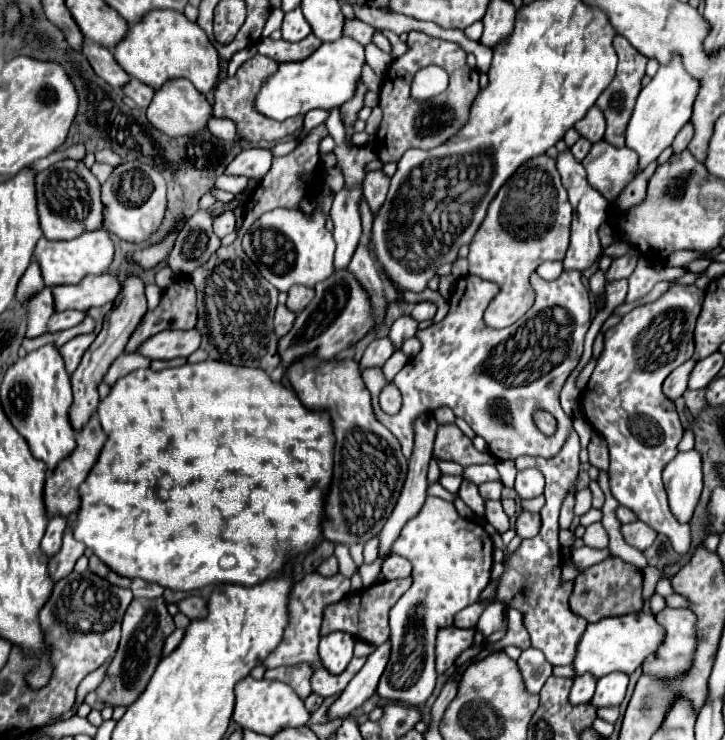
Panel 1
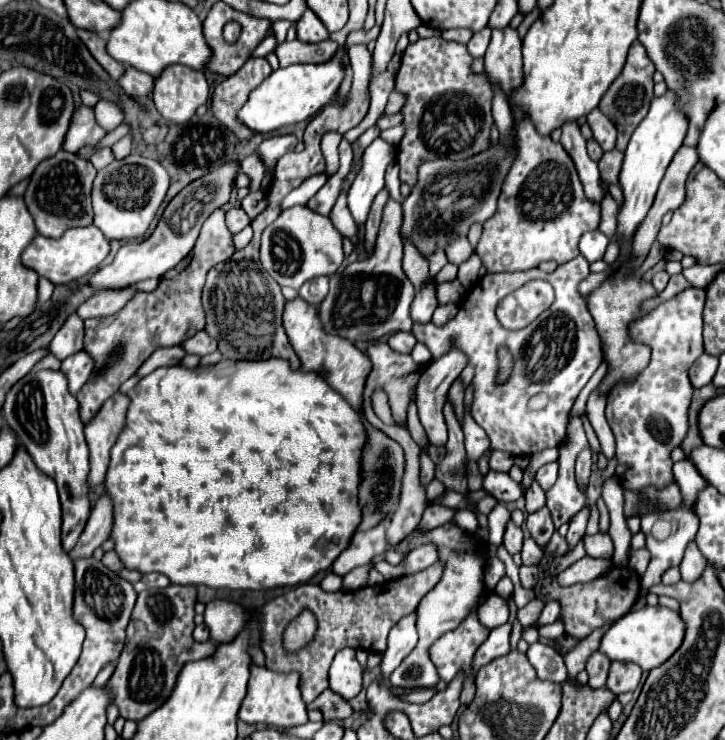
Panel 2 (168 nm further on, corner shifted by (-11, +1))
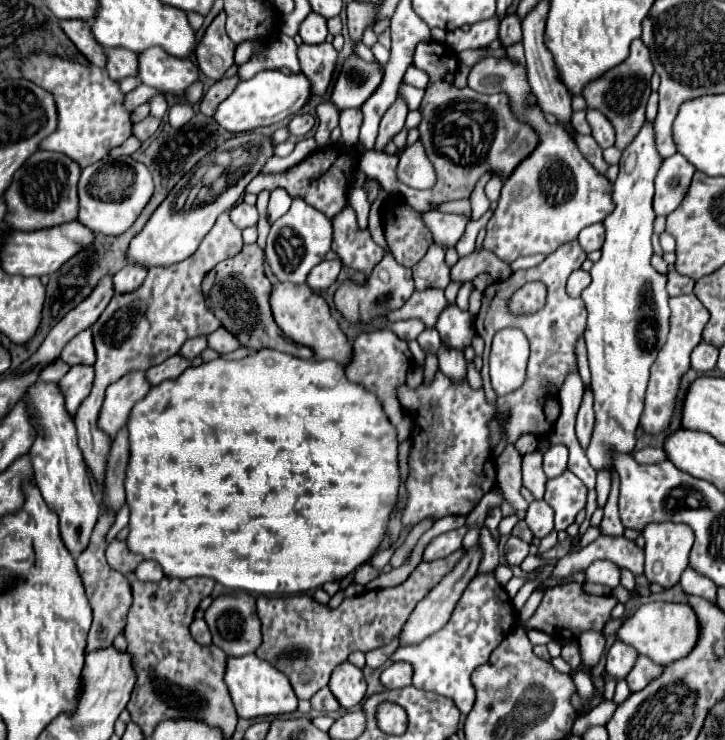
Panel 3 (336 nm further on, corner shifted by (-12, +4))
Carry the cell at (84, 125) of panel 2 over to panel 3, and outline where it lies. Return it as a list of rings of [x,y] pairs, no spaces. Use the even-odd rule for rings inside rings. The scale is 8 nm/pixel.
[[[32,54],[20,66],[24,78],[54,94],[58,106],[58,130],[44,138],[40,150],[54,150],[70,156],[82,168],[102,160],[108,150],[120,146],[130,136],[130,112],[124,110],[124,94],[118,82],[108,78],[106,68],[82,66],[48,54]]]

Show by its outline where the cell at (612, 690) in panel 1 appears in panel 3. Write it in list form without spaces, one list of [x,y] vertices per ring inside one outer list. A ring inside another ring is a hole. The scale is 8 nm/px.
[[[616,640],[606,652],[606,676],[624,680],[628,670],[632,670],[632,666],[636,664],[636,658],[638,654],[634,648]]]

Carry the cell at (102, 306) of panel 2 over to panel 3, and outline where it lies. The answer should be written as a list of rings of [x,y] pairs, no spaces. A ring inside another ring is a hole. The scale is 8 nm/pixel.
[[[128,262],[112,278],[112,282],[114,282],[114,294],[124,294],[128,290],[136,290],[136,286],[140,286],[140,282],[144,282],[144,278],[146,278],[146,268]]]

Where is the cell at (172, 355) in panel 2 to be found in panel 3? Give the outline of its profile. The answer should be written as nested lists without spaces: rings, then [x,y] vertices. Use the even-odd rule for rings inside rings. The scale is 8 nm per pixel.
[[[198,336],[198,338],[190,338],[188,342],[184,342],[184,346],[180,348],[178,356],[186,358],[186,360],[194,360],[202,350],[206,348],[206,336]]]

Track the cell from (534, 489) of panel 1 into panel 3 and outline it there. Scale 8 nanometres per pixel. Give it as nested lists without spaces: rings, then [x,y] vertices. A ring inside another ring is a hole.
[[[552,446],[546,454],[544,454],[544,474],[548,478],[556,478],[566,470],[568,464],[568,448],[566,446]]]

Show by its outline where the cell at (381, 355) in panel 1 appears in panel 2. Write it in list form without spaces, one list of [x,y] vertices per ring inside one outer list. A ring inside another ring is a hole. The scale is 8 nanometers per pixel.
[[[397,331],[397,333],[391,333],[389,341],[387,341],[395,351],[399,353],[411,353],[411,349],[415,347],[417,339],[413,337],[413,333],[407,333],[407,331]]]

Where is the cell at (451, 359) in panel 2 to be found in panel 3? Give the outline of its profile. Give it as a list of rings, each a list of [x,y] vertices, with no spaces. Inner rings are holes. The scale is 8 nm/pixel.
[[[448,306],[440,314],[436,330],[440,332],[444,346],[464,352],[468,346],[472,346],[472,338],[476,334],[474,316],[470,312],[462,312],[458,306]]]

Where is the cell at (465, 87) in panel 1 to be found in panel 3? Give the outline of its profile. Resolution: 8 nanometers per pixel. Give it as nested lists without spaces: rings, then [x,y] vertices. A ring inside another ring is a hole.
[[[420,42],[414,50],[412,64],[430,76],[422,100],[422,104],[426,106],[420,106],[422,122],[418,124],[418,140],[424,144],[426,156],[436,170],[436,184],[430,190],[414,190],[400,184],[396,188],[396,194],[404,198],[404,202],[410,204],[416,212],[424,212],[430,210],[430,204],[468,198],[478,178],[488,170],[508,176],[528,154],[530,146],[526,140],[534,138],[534,142],[538,142],[538,138],[534,132],[530,132],[528,126],[520,124],[514,118],[508,96],[482,96],[468,86],[458,88],[454,84],[458,58],[446,44]],[[512,142],[518,142],[518,150],[512,146]],[[448,148],[454,148],[454,158],[448,156]]]

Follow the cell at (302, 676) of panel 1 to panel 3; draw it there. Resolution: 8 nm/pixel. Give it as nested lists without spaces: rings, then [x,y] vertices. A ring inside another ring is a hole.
[[[460,548],[448,558],[422,562],[416,566],[406,582],[392,588],[366,590],[358,596],[344,598],[338,608],[320,604],[310,594],[258,596],[256,606],[264,640],[256,650],[256,656],[284,672],[290,678],[292,688],[300,700],[310,700],[312,694],[328,684],[334,666],[344,662],[352,652],[370,652],[392,642],[392,638],[400,634],[400,628],[408,620],[408,614],[416,606],[416,602],[424,598],[464,554],[466,550]]]

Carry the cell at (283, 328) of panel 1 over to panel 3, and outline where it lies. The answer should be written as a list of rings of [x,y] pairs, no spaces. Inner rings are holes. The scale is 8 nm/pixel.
[[[276,284],[272,290],[272,300],[270,300],[274,320],[282,328],[282,332],[294,340],[296,344],[308,346],[314,350],[316,360],[336,360],[340,366],[348,366],[352,360],[352,342],[346,338],[346,334],[340,330],[338,322],[334,320],[328,304],[324,298],[316,292],[312,292],[306,284],[304,286],[294,286],[294,284]]]

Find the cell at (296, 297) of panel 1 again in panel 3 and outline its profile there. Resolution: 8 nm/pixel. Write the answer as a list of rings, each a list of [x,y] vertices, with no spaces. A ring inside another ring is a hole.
[[[324,260],[324,262],[320,262],[320,266],[310,270],[310,274],[306,278],[306,284],[314,292],[324,292],[330,284],[334,284],[334,280],[338,278],[340,268],[342,268],[340,260]]]

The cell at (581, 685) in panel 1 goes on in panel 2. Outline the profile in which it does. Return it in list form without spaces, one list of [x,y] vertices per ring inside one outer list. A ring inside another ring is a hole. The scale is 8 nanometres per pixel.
[[[601,651],[591,653],[591,657],[587,659],[587,665],[585,665],[591,689],[599,689],[599,687],[605,685],[609,665],[611,665],[611,661],[609,661],[609,657],[605,653],[601,653]]]

